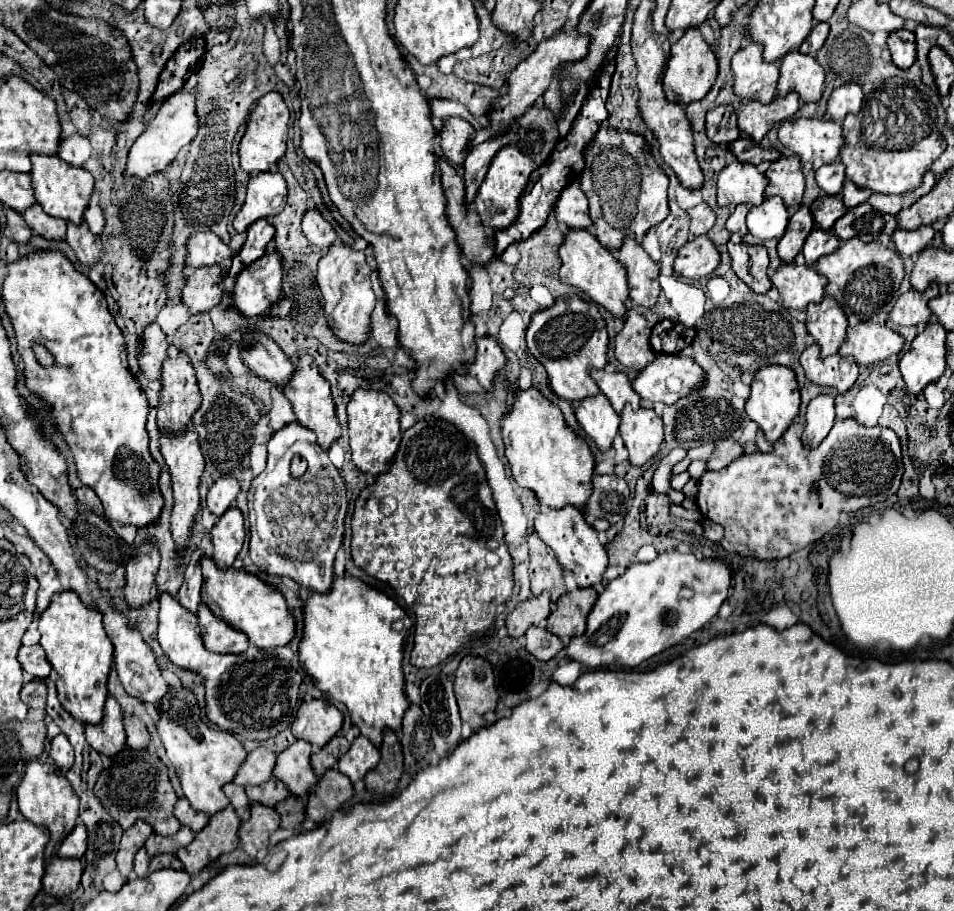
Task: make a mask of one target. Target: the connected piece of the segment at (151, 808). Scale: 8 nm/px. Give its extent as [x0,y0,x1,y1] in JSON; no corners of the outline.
[94,748,180,836]

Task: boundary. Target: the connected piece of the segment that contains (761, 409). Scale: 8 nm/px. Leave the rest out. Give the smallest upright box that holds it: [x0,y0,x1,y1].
[746,366,800,442]

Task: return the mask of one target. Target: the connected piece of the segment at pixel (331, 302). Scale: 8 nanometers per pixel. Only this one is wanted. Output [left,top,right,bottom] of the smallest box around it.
[316,242,376,344]

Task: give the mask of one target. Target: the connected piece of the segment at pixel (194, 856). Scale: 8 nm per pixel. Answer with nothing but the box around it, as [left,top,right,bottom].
[176,806,240,874]

